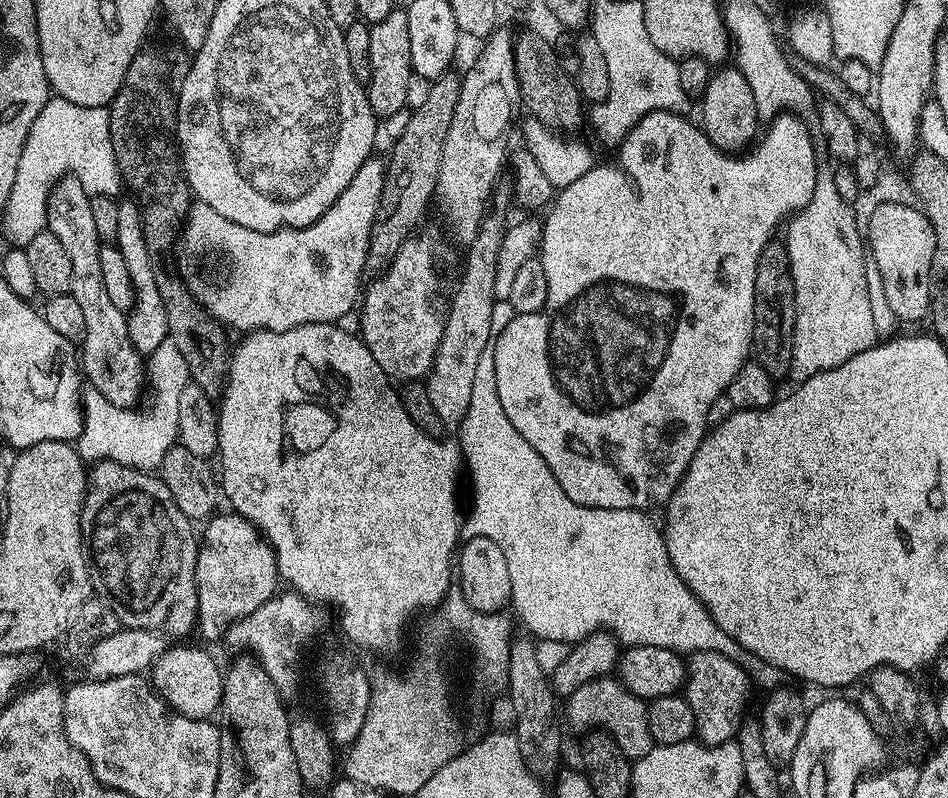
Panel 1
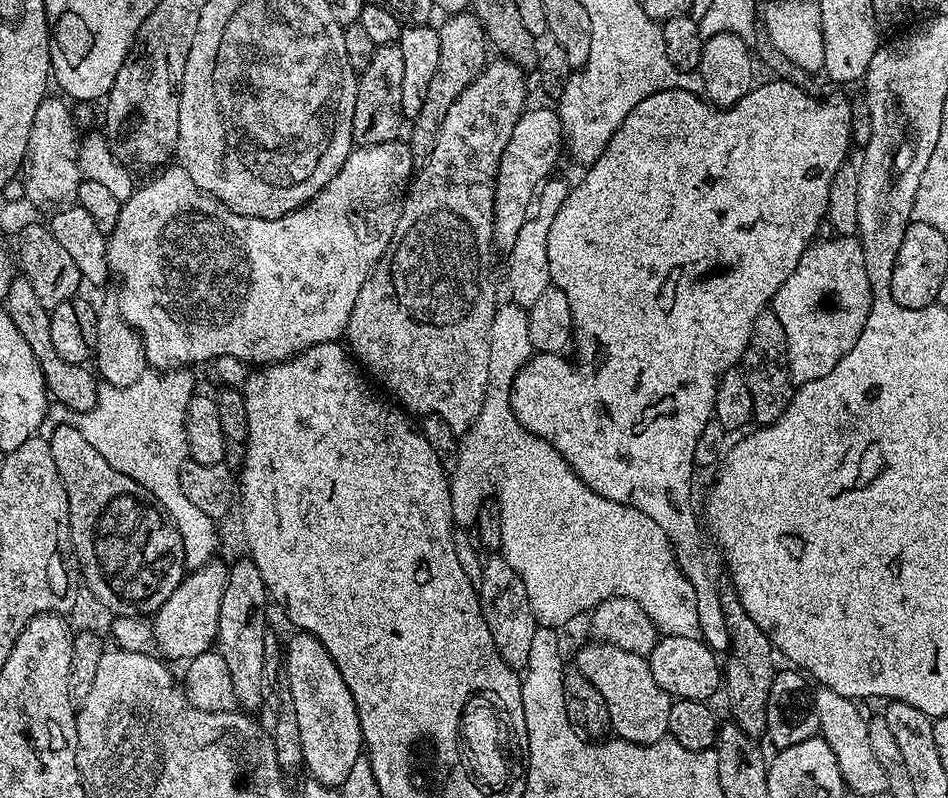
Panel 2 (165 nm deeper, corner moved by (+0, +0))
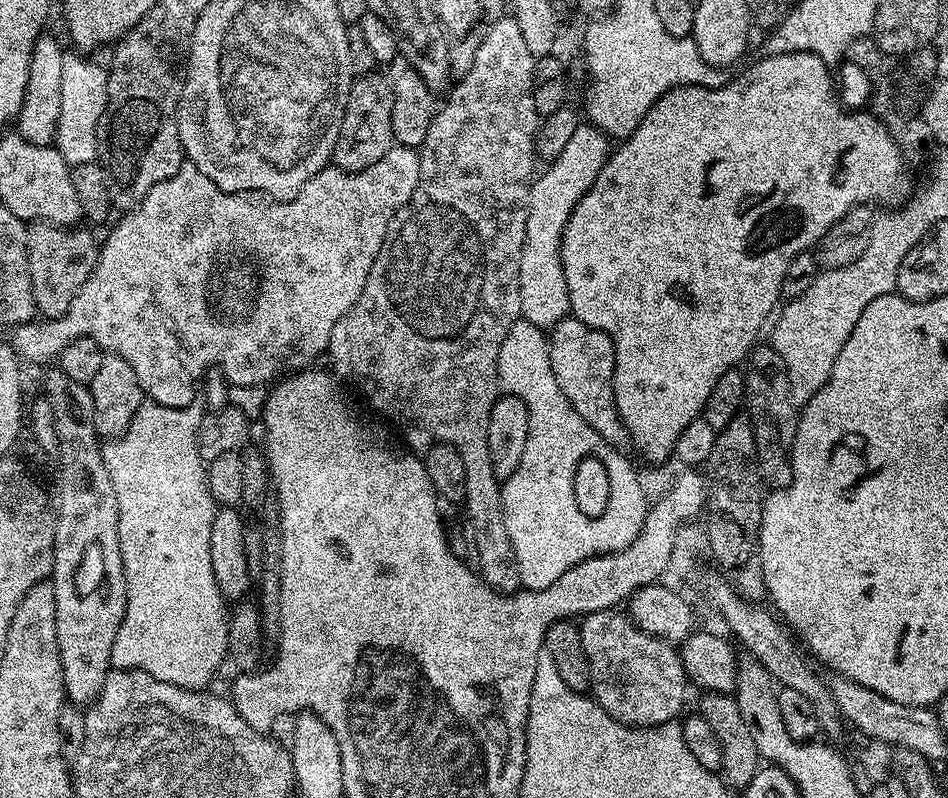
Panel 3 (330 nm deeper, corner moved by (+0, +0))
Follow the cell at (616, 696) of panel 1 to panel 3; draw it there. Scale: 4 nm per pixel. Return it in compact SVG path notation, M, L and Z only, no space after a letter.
M614 608L583 617L579 625L582 650L586 650L586 658L590 662L590 692L596 703L602 706L602 710L610 714L610 718L629 724L631 728L653 728L659 724L673 723L685 711L684 695L687 694L688 688L690 689L690 681L684 672L679 651L667 640L646 634L633 622L631 616Z

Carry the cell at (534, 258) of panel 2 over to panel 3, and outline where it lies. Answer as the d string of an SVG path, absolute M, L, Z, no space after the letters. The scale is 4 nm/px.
M581 122L570 137L570 142L566 142L566 150L562 150L562 154L545 167L548 169L532 181L520 267L520 315L523 319L534 322L534 326L550 330L559 320L569 315L570 294L566 290L566 274L562 270L560 257L562 234L574 206L587 194L590 186L594 186L594 178L598 178L609 155L609 137L593 124Z

